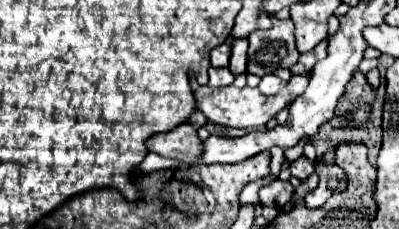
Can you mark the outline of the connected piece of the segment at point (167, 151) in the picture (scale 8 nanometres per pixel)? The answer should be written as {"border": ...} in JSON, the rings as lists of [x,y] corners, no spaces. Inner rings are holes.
{"border":[[[180,124],[178,128],[156,134],[148,140],[148,148],[160,156],[174,158],[186,166],[194,166],[200,162],[200,154],[204,152],[202,140],[192,124]]]}

